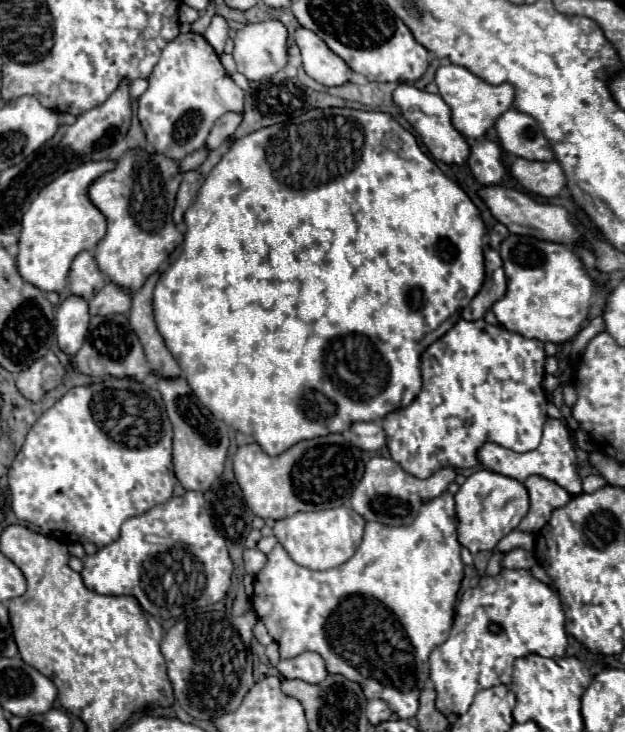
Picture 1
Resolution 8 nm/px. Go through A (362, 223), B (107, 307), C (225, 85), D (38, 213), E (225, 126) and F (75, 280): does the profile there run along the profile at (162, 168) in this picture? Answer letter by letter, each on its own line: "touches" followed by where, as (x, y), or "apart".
A: touches (173, 250)
B: touches (120, 285)
C: touches (163, 153)
D: touches (97, 207)
E: apart
F: touches (98, 266)

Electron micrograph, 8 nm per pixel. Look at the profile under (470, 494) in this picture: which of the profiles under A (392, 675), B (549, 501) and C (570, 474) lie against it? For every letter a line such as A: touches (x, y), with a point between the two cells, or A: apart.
A: touches (456, 523)
B: touches (529, 502)
C: touches (502, 474)

